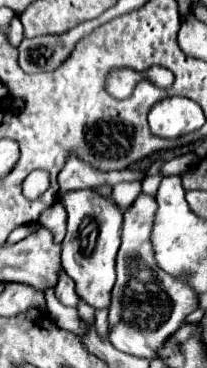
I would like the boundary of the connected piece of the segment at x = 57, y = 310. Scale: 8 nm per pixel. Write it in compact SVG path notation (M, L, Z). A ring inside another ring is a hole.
M50 288L44 292L46 306L51 319L58 327L72 332L81 337L87 332L87 326L79 317L75 308L64 306L55 296L55 288Z

